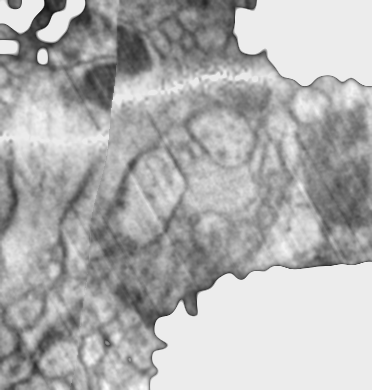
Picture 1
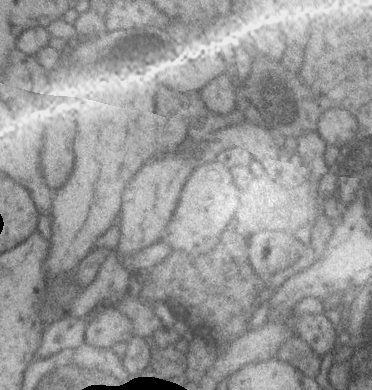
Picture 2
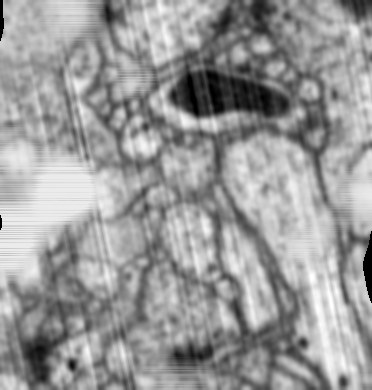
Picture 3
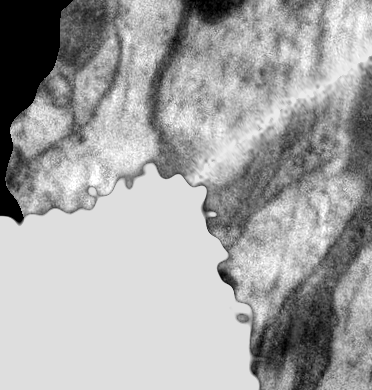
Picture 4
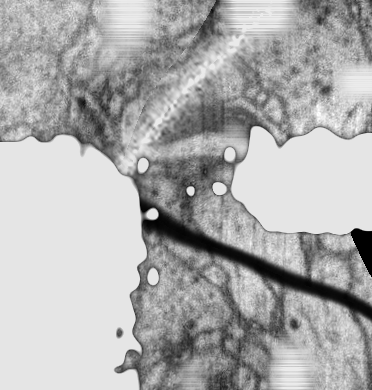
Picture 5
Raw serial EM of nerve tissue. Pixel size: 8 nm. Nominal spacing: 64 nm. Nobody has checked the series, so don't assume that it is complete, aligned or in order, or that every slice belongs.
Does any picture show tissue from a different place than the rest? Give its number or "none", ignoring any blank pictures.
4

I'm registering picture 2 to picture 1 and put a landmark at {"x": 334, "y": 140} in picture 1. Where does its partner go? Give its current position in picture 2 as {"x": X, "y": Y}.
{"x": 357, "y": 160}

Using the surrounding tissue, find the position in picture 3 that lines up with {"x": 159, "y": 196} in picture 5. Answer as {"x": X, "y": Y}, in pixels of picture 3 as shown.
{"x": 201, "y": 159}

